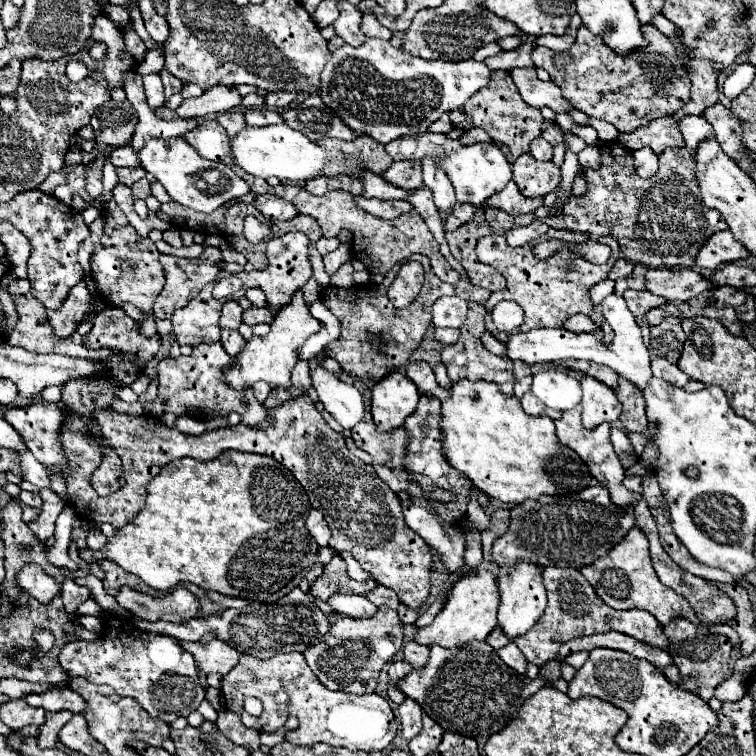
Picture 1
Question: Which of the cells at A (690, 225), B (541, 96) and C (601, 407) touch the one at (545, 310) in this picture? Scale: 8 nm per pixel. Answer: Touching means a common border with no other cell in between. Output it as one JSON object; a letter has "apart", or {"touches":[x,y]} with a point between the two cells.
{"A":{"touches":[613,239]},"B":"apart","C":"apart"}

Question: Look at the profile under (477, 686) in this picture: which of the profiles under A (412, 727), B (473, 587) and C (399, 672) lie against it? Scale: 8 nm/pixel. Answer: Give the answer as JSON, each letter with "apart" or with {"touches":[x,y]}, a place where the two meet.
{"A":{"touches":[416,702]},"B":{"touches":[457,646]},"C":{"touches":[403,676]}}

